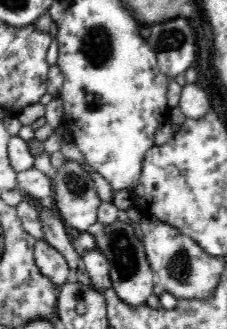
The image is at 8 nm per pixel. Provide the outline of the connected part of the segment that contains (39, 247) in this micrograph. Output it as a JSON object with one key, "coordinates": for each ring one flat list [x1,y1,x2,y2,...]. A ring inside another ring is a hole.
{"coordinates":[[44,237,33,239,33,253,39,270,55,285,64,283,72,277,65,254,55,249]]}

